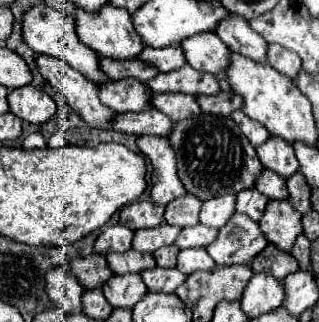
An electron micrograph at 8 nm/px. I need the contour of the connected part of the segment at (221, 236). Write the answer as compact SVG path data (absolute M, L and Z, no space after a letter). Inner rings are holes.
M234 214L220 228L216 242L212 242L206 250L218 266L250 266L266 244L268 242L256 222L250 222L244 214Z

